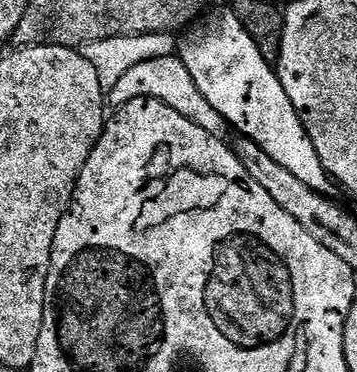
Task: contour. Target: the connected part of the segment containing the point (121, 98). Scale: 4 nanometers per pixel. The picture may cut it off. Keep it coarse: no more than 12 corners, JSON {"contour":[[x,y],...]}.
{"contour":[[177,55],[132,66],[108,93],[115,109],[156,98],[219,138],[212,110]]}

